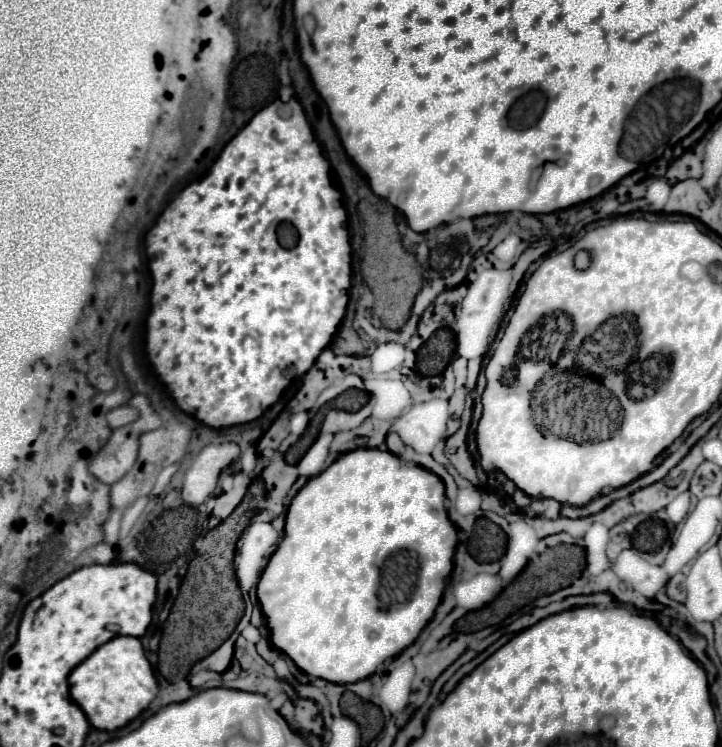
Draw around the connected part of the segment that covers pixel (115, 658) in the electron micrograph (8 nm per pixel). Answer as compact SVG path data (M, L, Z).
M114 637L100 645L68 677L70 695L82 707L88 721L102 731L114 731L138 717L158 693L158 683L142 643L136 637Z

